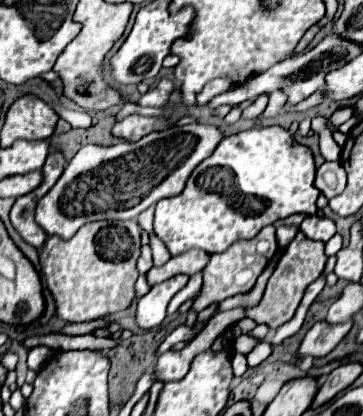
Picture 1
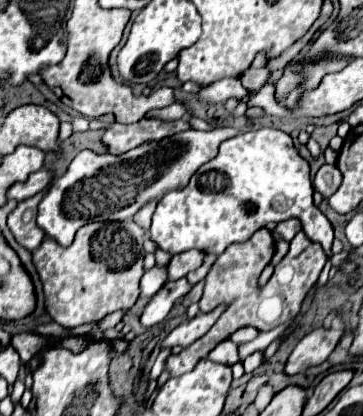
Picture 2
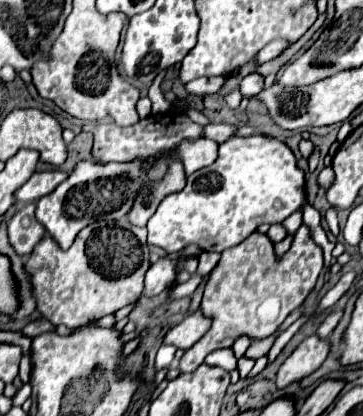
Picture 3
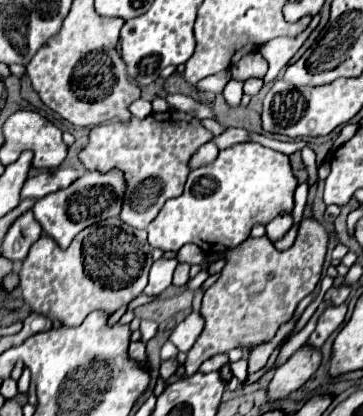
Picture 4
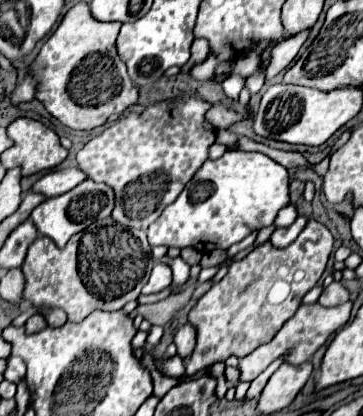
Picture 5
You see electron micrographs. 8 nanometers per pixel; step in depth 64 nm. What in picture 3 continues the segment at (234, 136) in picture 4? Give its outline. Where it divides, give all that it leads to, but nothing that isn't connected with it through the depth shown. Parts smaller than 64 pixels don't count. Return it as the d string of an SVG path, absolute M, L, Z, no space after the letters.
M208 124L203 127L204 136L216 140L218 145L233 137L233 129L227 129L227 124Z

